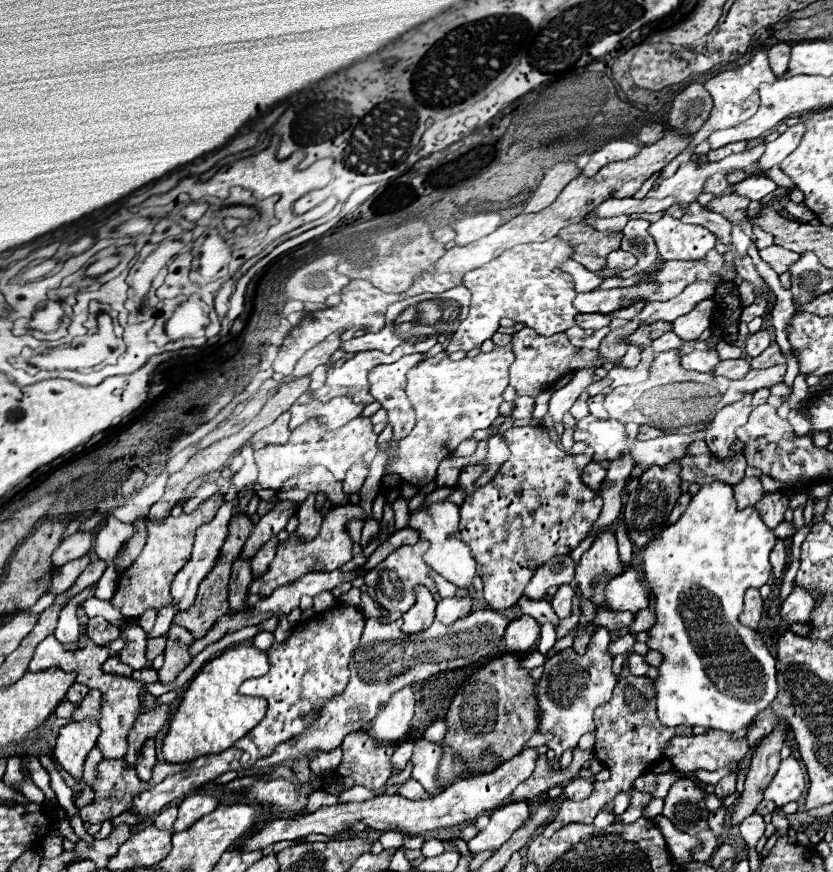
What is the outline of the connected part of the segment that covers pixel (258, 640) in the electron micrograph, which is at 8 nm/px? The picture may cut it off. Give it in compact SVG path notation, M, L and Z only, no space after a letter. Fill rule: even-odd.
M260 632L260 634L254 636L254 646L258 650L264 650L266 652L272 644L274 644L274 634L272 632Z

